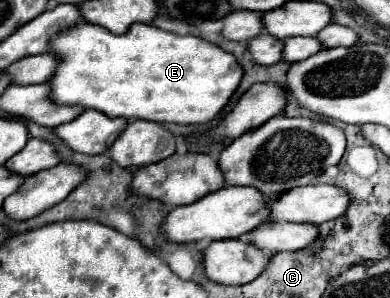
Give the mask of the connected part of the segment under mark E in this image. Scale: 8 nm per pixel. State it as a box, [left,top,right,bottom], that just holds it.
[50,23,240,123]

